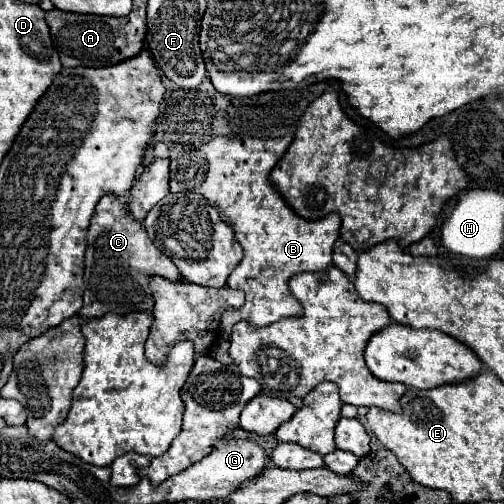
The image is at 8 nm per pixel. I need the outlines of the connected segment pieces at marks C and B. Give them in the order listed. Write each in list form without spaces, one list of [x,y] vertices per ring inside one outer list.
[[[102,197],[100,203],[96,205],[94,217],[88,227],[88,249],[86,249],[86,271],[84,271],[86,291],[84,291],[84,305],[82,305],[80,315],[82,317],[102,317],[106,313],[118,313],[118,315],[126,315],[132,311],[150,313],[154,301],[152,301],[152,291],[150,291],[148,281],[154,275],[164,277],[174,283],[182,281],[182,275],[176,269],[176,265],[172,263],[172,259],[164,257],[164,253],[160,253],[160,249],[156,249],[156,245],[152,245],[148,235],[144,235],[144,225],[126,211],[126,205],[116,197]]]
[[[216,137],[210,141],[210,149],[202,147],[202,155],[198,157],[198,163],[194,163],[198,167],[194,167],[194,169],[182,169],[178,165],[180,159],[176,159],[176,157],[170,159],[170,191],[172,193],[192,191],[192,193],[204,195],[208,199],[208,203],[218,209],[222,221],[234,229],[236,239],[244,249],[244,259],[230,275],[228,287],[242,289],[246,293],[246,303],[244,303],[244,307],[228,309],[222,315],[220,329],[228,335],[232,333],[232,325],[236,325],[238,321],[246,321],[246,323],[250,323],[250,327],[258,329],[258,327],[272,325],[284,317],[302,317],[302,305],[292,295],[288,281],[298,273],[306,273],[306,271],[314,273],[314,271],[324,271],[324,269],[332,267],[334,243],[340,235],[340,217],[336,217],[336,213],[332,213],[314,223],[308,223],[302,217],[296,217],[292,213],[292,209],[286,205],[286,201],[282,201],[278,191],[270,185],[270,179],[268,179],[270,171],[280,161],[280,157],[288,149],[290,141],[292,141],[290,137],[282,137],[282,139],[252,139],[252,137],[248,137],[242,141],[230,141],[226,137]]]

